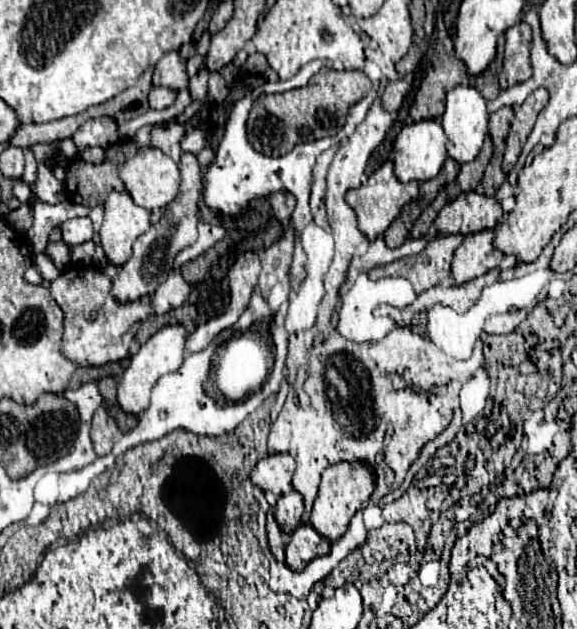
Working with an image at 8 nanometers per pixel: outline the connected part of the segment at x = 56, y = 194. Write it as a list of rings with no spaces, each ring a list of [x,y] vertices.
[[[39,165],[37,181],[33,183],[33,195],[45,203],[61,203],[67,199],[67,193],[63,191],[63,183],[53,177],[53,173],[47,169],[47,165]]]

